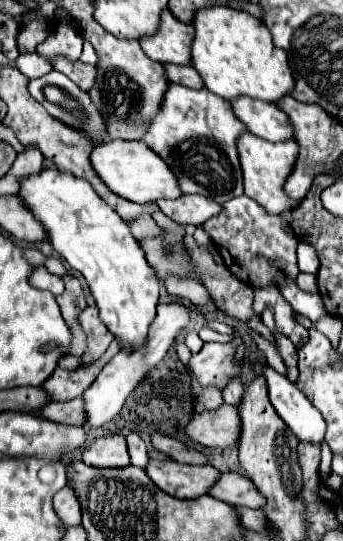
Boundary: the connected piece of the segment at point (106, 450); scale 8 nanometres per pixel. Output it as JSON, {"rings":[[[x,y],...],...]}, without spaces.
{"rings":[[[111,433],[97,437],[93,443],[83,447],[83,461],[93,467],[125,467],[129,465],[129,453],[125,437],[121,433]]]}

